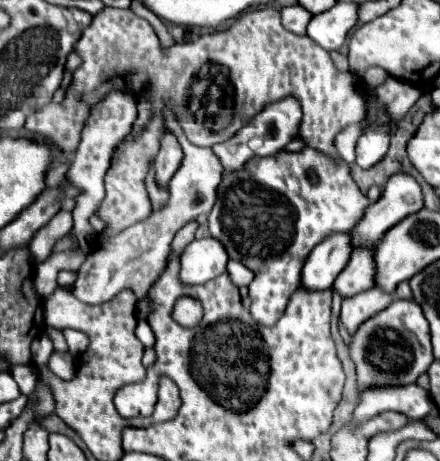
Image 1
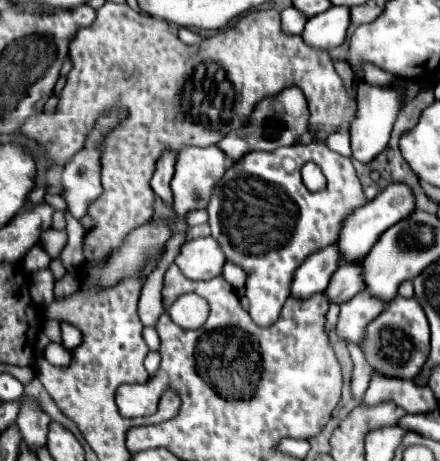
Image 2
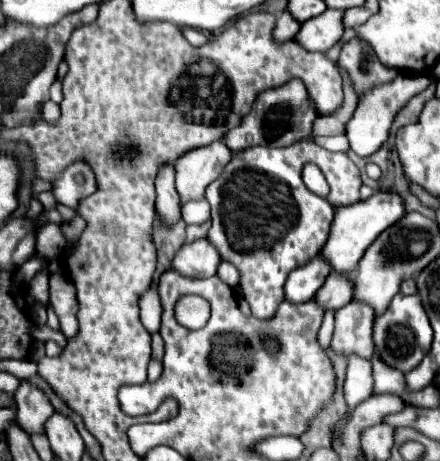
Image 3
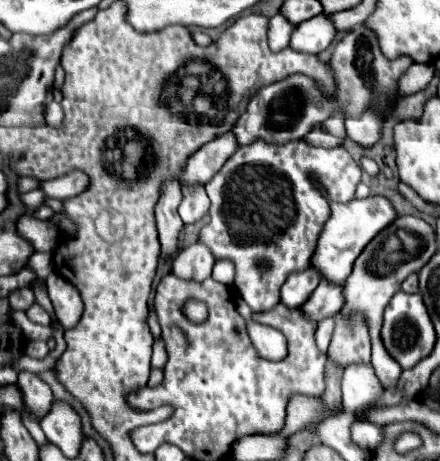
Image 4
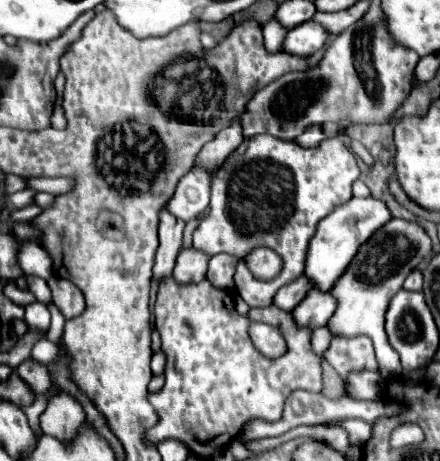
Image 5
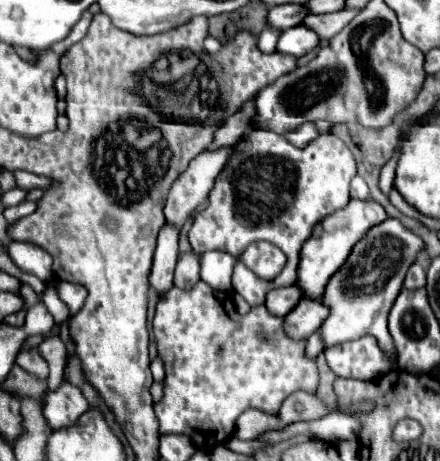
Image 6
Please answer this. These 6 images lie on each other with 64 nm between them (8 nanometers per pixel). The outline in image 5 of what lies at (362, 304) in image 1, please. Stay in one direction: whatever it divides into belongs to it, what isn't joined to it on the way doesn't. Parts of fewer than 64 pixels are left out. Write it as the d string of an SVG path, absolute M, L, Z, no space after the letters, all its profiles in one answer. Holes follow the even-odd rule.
M332 338L332 344L324 352L324 358L342 380L346 380L352 372L378 372L376 354L370 338Z

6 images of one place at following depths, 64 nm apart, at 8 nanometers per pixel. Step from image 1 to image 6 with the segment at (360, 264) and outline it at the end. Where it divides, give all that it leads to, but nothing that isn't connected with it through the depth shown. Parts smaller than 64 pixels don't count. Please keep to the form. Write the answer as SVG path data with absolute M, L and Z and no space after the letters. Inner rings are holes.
M302 298L300 304L296 304L296 308L284 318L284 330L292 336L292 340L308 340L326 316L328 308L320 300Z

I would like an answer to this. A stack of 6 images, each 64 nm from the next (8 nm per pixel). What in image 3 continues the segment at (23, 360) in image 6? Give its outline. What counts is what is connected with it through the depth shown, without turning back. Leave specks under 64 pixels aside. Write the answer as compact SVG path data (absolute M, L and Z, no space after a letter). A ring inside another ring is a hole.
M22 380L16 394L16 408L18 408L18 424L28 432L44 432L44 422L54 414L54 408L44 390Z

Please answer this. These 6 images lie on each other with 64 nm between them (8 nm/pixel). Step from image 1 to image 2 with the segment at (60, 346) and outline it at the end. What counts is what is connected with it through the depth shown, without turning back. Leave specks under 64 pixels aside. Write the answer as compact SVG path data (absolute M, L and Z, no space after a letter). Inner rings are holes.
M51 319L46 320L43 332L51 342L62 343L61 327L57 321Z

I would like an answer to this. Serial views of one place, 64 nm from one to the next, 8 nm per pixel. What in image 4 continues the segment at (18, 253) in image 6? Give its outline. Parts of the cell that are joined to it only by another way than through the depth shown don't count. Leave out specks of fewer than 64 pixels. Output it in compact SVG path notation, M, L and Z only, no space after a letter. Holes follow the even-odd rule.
M34 250L32 258L28 258L28 264L26 264L26 266L28 266L28 268L32 268L32 270L34 270L34 274L36 274L38 278L42 278L42 280L44 280L44 278L52 272L52 268L54 268L54 264L52 264L52 254Z

